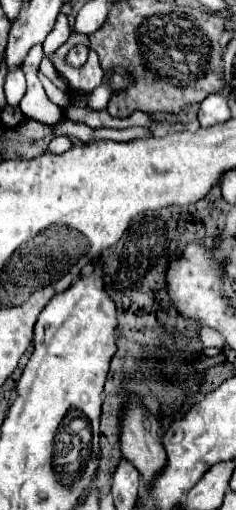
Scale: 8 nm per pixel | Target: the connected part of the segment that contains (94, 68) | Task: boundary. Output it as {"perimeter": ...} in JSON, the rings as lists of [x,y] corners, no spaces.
{"perimeter":[[[72,33],[70,39],[54,53],[52,57],[52,63],[56,67],[56,71],[60,73],[60,77],[64,77],[70,85],[70,89],[78,91],[78,93],[90,93],[92,89],[96,89],[102,79],[104,79],[104,71],[100,67],[100,61],[98,61],[98,55],[94,51],[88,53],[88,61],[80,67],[80,69],[74,69],[66,63],[66,55],[72,47],[76,47],[76,43],[90,43],[86,35],[76,35]]]}

